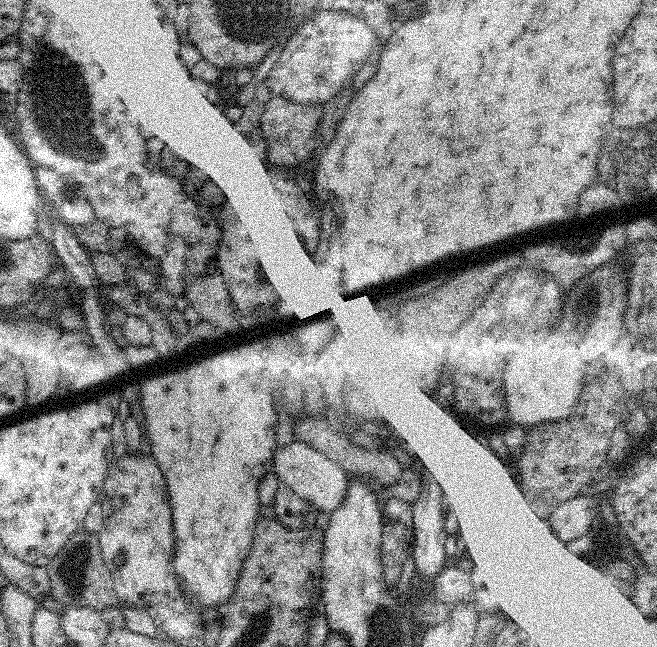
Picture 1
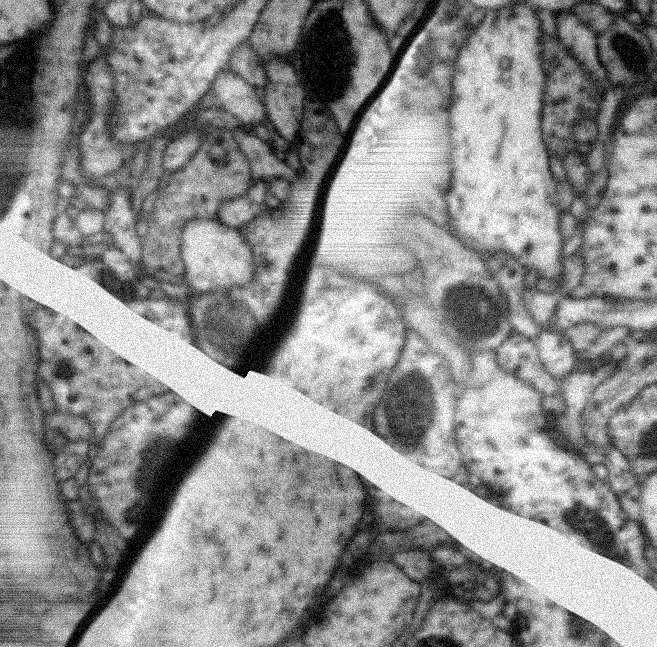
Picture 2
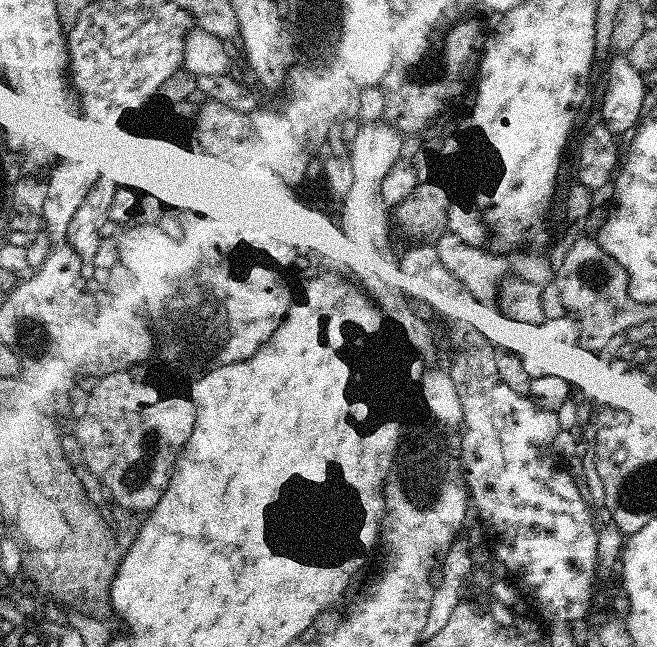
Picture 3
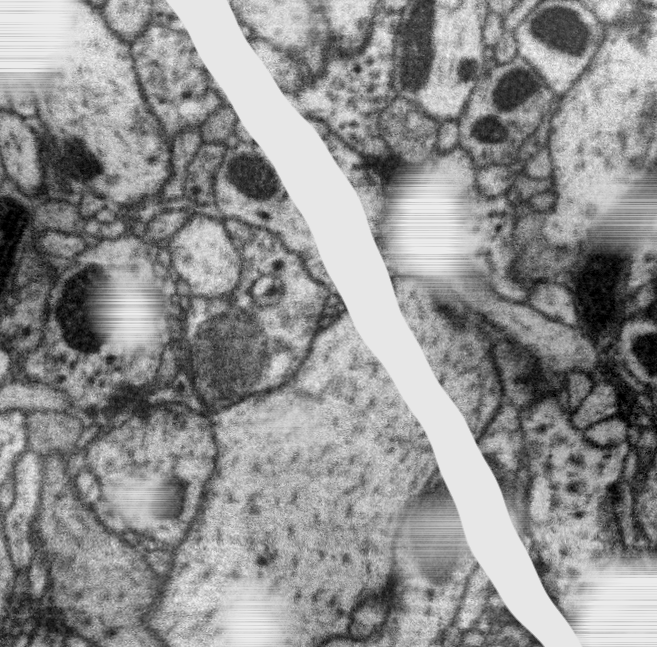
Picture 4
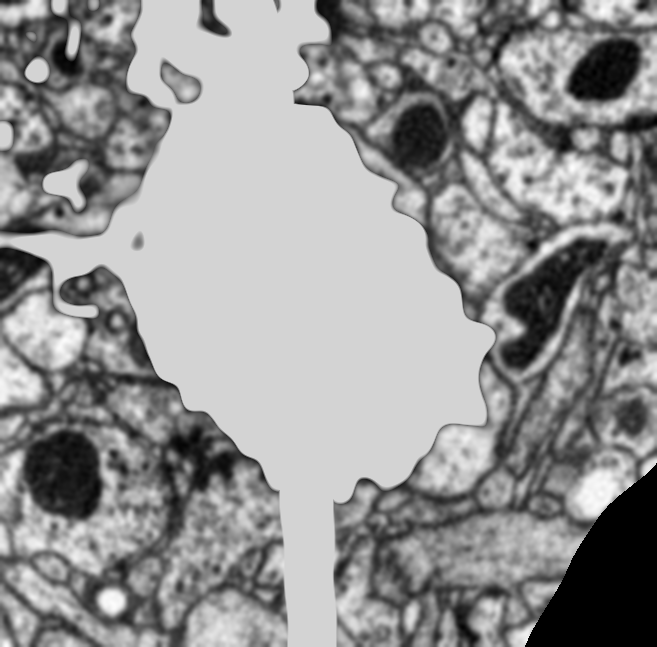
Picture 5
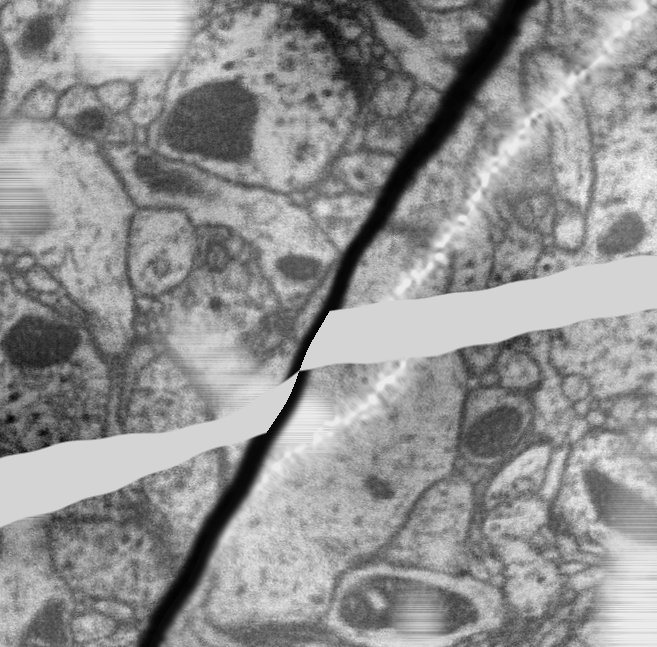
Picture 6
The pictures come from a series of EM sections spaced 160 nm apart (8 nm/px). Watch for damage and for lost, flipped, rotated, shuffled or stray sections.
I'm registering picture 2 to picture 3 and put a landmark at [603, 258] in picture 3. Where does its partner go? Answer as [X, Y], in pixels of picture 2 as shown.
[597, 248]

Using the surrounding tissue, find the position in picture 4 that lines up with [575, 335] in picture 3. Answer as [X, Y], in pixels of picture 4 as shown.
[631, 401]

